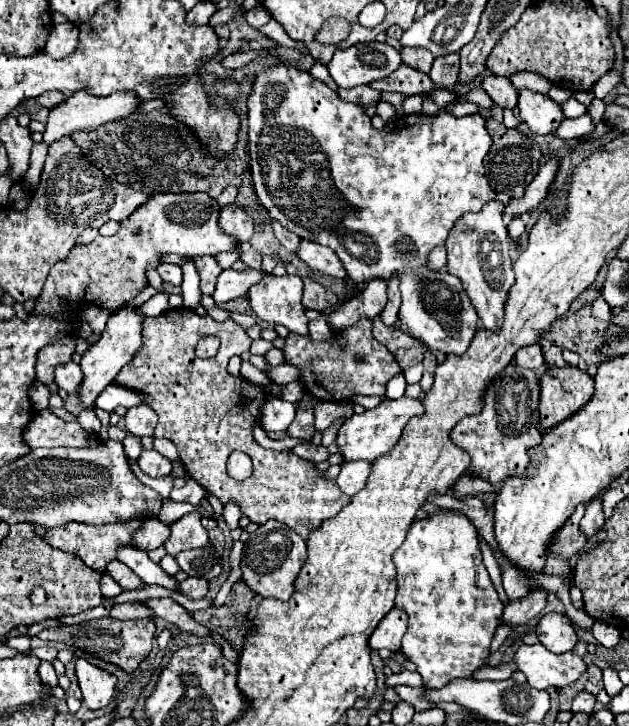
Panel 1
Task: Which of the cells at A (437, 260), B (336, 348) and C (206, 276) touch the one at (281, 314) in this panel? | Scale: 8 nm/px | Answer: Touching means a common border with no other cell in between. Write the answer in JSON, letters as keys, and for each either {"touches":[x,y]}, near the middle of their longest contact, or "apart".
{"A":"apart","B":{"touches":[298,334]},"C":"apart"}

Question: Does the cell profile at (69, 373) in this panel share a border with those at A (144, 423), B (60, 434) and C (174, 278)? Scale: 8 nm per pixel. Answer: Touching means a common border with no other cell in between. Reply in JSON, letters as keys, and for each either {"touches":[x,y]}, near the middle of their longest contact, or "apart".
{"A":"apart","B":"apart","C":"apart"}

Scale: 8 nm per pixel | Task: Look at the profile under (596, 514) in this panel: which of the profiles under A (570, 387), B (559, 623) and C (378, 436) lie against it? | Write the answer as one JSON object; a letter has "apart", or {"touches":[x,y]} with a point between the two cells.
{"A":"apart","B":"apart","C":"apart"}

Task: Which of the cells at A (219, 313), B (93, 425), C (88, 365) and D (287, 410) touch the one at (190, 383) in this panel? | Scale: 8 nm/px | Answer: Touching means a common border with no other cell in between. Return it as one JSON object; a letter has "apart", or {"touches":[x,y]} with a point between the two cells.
{"A":{"touches":[216,319]},"B":"apart","C":{"touches":[135,352]},"D":{"touches":[260,411]}}

